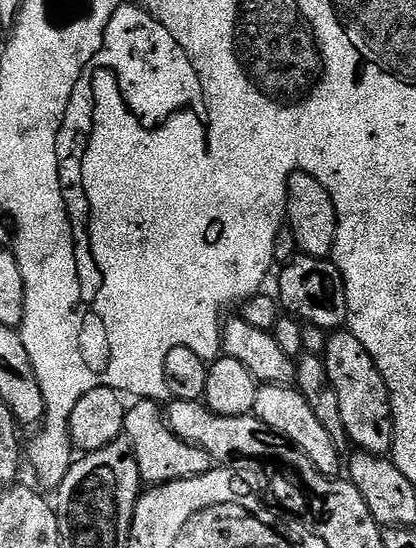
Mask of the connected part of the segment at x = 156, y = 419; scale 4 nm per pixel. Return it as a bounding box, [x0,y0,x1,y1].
[124,400,214,486]

